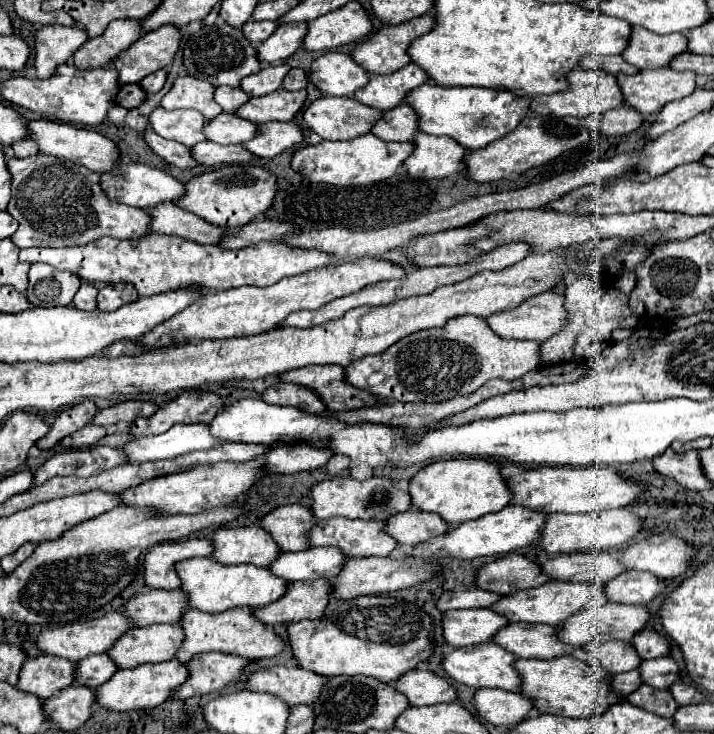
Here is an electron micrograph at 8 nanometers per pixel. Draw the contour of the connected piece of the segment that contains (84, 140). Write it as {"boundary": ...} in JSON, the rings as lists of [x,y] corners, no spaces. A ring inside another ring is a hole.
{"boundary":[[[46,119],[28,121],[28,139],[32,139],[38,145],[40,153],[54,155],[64,161],[74,161],[96,173],[104,173],[104,171],[112,169],[114,161],[120,159],[118,149],[110,139],[102,137],[98,131],[90,131],[90,129],[66,125],[66,123],[54,123],[54,121],[46,121]]]}

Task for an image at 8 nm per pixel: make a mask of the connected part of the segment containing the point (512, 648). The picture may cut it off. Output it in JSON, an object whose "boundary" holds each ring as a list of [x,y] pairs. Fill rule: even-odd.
{"boundary":[[[512,623],[500,629],[492,641],[502,645],[506,651],[524,659],[552,659],[570,653],[574,647],[562,643],[554,635],[552,625],[526,625]]]}

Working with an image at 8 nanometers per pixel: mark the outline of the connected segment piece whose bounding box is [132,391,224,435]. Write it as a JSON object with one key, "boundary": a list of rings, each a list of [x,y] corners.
{"boundary":[[[184,391],[154,415],[136,419],[134,435],[160,435],[176,423],[210,423],[222,411],[224,399],[214,391]]]}

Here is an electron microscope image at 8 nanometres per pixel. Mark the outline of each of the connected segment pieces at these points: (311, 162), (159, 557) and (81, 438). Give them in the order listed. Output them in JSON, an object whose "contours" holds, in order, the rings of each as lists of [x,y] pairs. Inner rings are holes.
{"contours":[[[[372,133],[360,135],[350,141],[322,141],[318,145],[306,145],[294,151],[290,167],[312,183],[340,185],[340,187],[358,187],[386,181],[396,173],[402,161],[412,151],[412,143],[386,143]]],[[[182,539],[174,543],[158,543],[144,557],[144,581],[152,589],[178,589],[180,579],[174,563],[190,557],[210,555],[212,543],[206,539]]],[[[86,425],[84,429],[76,431],[72,435],[72,445],[94,445],[98,443],[102,437],[106,437],[106,429],[104,427],[96,427],[96,425]]]]}

